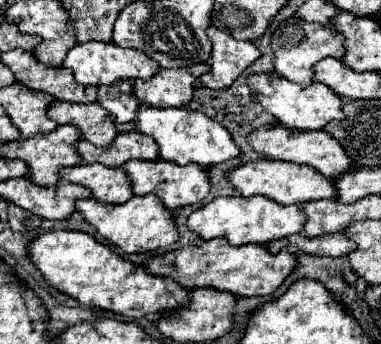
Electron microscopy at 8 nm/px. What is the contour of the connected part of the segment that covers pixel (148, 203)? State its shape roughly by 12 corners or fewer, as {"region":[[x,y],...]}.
{"region":[[155,195],[123,205],[91,197],[77,209],[125,253],[179,241],[171,211]]}

